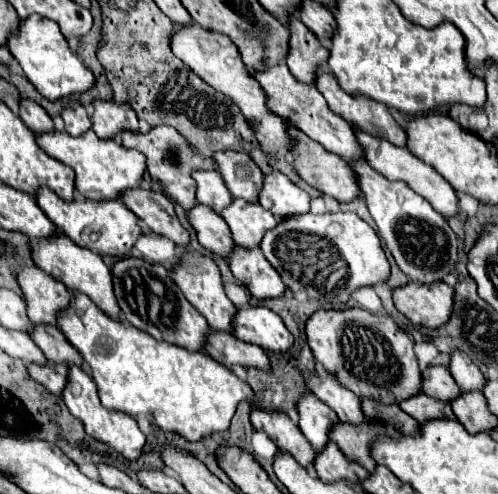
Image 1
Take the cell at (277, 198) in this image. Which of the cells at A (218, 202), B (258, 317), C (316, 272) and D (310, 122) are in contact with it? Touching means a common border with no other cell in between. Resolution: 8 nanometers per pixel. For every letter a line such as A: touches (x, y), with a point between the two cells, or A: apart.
A: apart
B: apart
C: touches (294, 215)
D: apart

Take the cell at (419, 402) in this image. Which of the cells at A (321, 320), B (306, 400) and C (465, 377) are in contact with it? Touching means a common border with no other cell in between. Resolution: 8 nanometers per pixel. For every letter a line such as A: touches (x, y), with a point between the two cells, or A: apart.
A: touches (409, 396)
B: apart
C: apart

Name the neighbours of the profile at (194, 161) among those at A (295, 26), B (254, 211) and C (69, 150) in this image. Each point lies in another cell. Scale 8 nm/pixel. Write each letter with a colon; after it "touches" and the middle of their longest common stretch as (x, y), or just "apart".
A: apart
B: apart
C: touches (137, 151)

